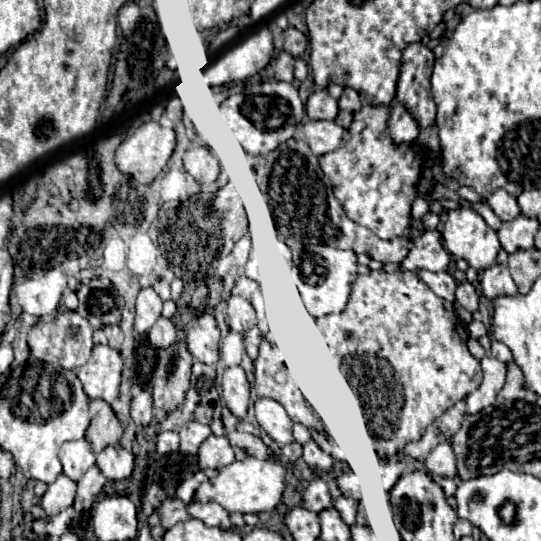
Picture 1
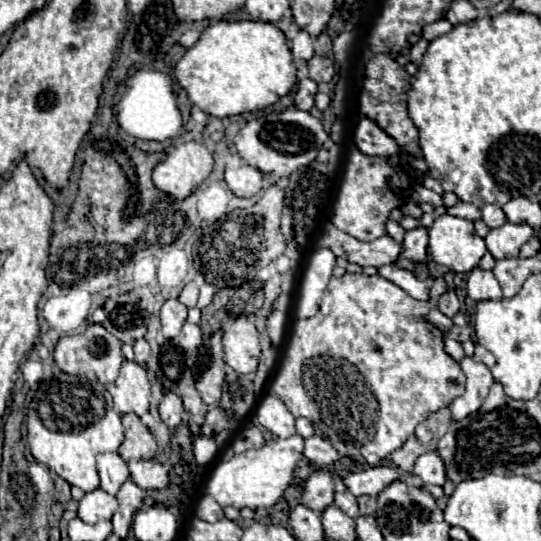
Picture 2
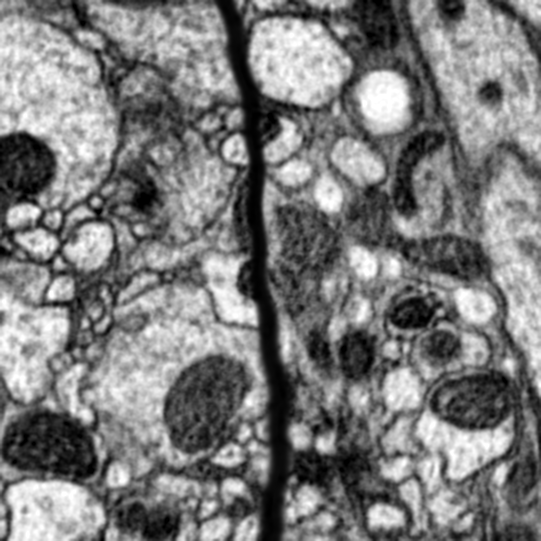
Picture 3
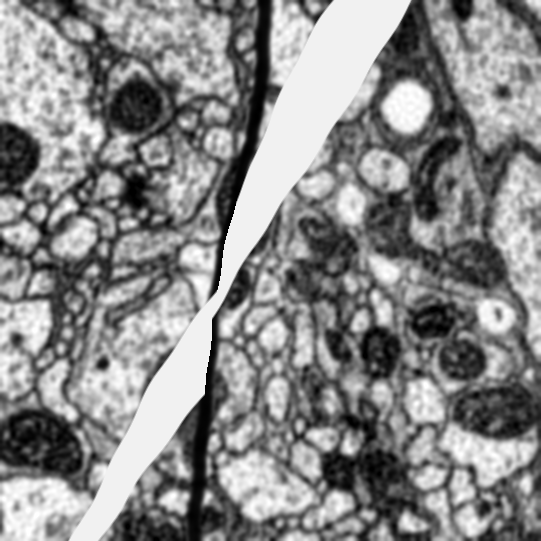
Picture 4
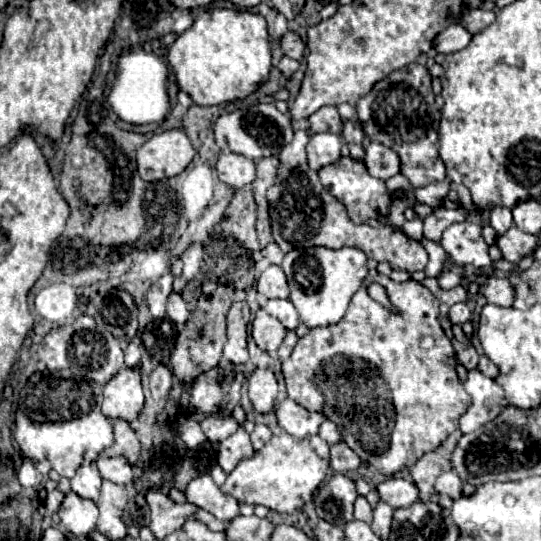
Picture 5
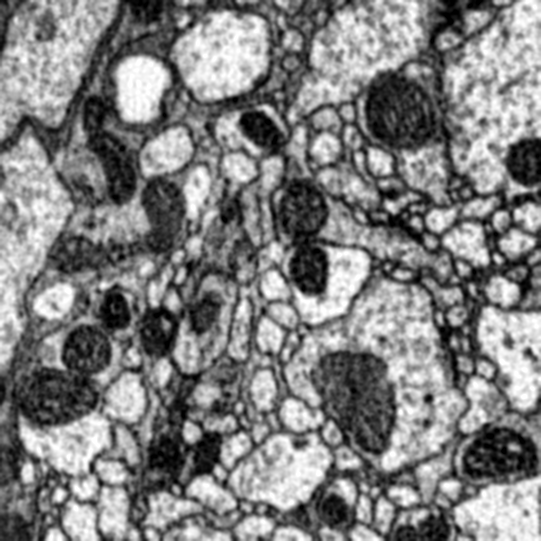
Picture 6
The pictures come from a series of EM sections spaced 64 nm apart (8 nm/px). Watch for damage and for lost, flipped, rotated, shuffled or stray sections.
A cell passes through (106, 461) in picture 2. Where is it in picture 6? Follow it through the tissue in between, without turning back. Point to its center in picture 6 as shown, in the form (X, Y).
(86, 490)

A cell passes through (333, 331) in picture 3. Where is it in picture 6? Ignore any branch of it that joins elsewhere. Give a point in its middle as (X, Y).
(173, 304)

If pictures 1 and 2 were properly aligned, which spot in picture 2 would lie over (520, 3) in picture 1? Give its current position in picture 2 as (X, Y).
(501, 23)

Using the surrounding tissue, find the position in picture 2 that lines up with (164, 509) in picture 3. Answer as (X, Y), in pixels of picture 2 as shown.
(389, 506)

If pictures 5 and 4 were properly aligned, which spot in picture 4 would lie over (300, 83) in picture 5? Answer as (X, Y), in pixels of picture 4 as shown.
(238, 73)

